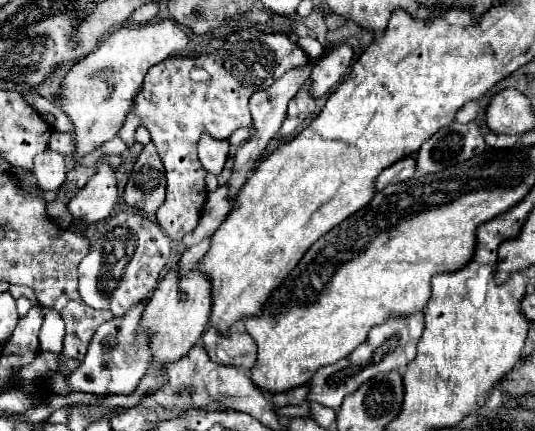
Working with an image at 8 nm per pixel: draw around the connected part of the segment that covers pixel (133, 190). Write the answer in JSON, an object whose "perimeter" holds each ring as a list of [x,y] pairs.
{"perimeter":[[[151,143],[143,147],[135,161],[123,197],[127,205],[145,211],[149,217],[153,217],[165,201],[165,171],[157,149]]]}

